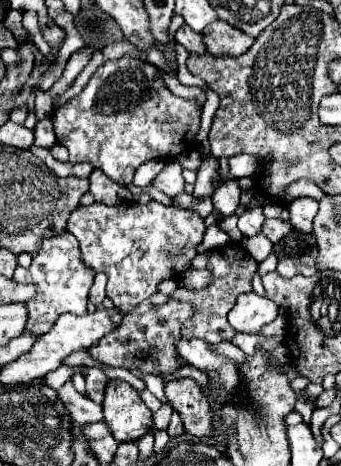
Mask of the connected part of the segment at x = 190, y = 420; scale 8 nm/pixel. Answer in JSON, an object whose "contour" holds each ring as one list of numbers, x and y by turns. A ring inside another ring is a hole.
{"contour":[[178,378,178,380,166,382,164,384,164,392,166,392,166,398,172,404,172,408,180,414,180,418,182,418,184,428,186,428,188,434,198,436,198,438,212,434,212,418,208,416,208,412,210,412,210,400,204,394,204,390,196,384,196,380,192,380,192,378]]}

